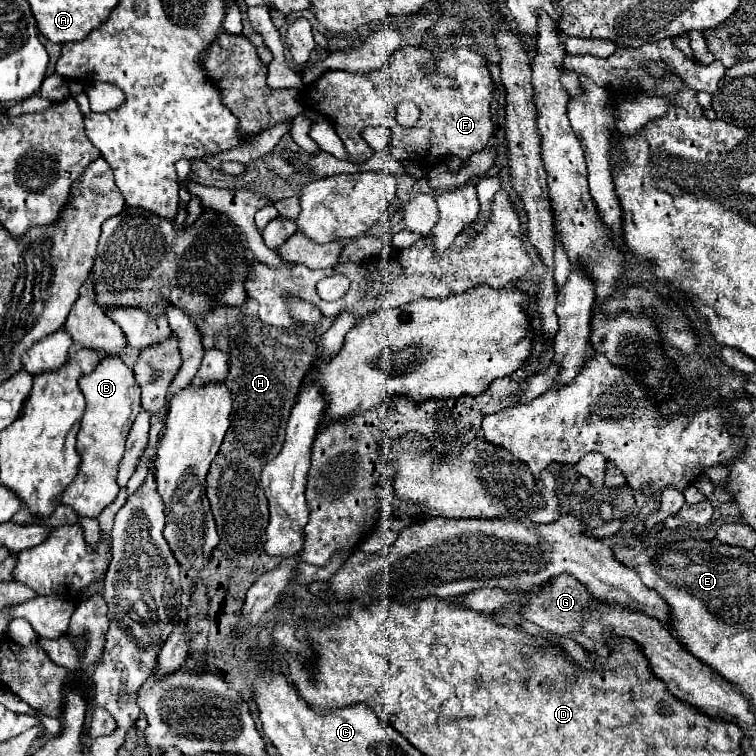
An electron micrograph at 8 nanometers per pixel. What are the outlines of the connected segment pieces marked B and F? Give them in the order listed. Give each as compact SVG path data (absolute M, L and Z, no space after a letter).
M105 355L103 361L99 361L99 365L91 373L83 375L83 379L79 379L79 389L83 391L85 401L87 401L87 409L81 419L81 429L77 433L77 449L81 455L81 467L79 467L79 475L75 477L75 481L63 491L61 501L73 507L77 515L97 517L117 497L119 485L115 485L115 477L119 471L119 461L123 459L123 453L125 453L125 439L139 411L142 410L141 389L133 377L133 371L115 355Z
M403 47L397 49L381 69L369 73L327 71L315 81L311 95L309 91L303 91L299 101L305 109L311 107L333 121L351 161L363 163L375 153L361 137L361 131L369 125L387 125L391 129L389 153L393 159L415 161L421 167L431 167L443 157L457 155L467 159L471 153L487 147L493 135L493 121L489 113L493 95L495 85L487 69L487 61L481 55L469 49L431 53L425 47Z

